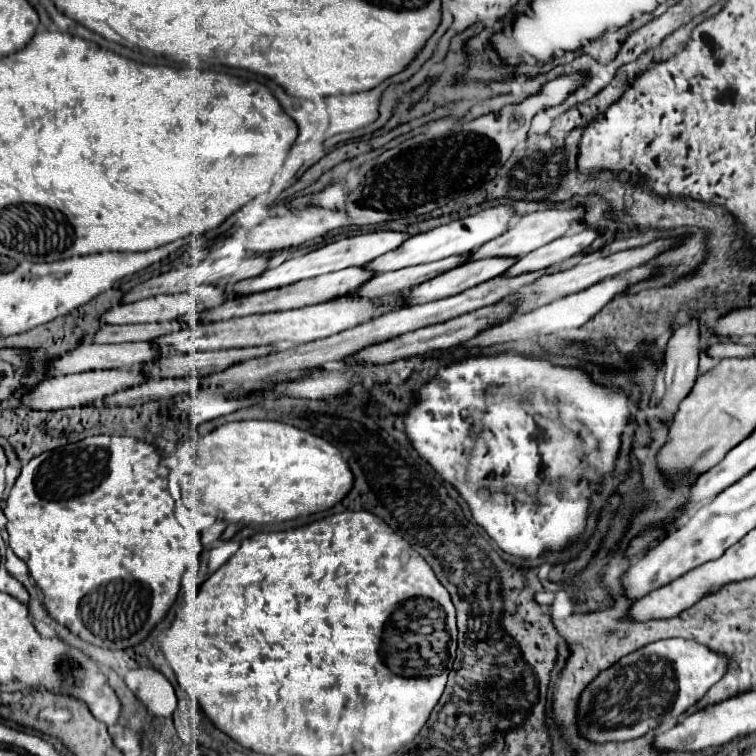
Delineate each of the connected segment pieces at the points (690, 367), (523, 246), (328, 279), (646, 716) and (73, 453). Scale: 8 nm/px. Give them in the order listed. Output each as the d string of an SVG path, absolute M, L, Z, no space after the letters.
M691 319L689 323L675 329L673 337L665 347L665 395L661 407L667 407L673 413L673 403L677 405L689 395L691 387L697 381L697 361L699 361L699 321Z
M575 205L571 209L543 209L543 211L521 215L521 217L517 217L515 223L511 223L511 227L499 239L493 239L491 243L485 243L483 247L479 247L475 251L475 259L485 259L491 255L527 255L533 249L543 247L543 245L563 237L565 233L569 233L573 225L583 221L585 211L587 211L585 205Z
M349 267L343 271L335 271L331 275L321 275L315 279L305 279L287 287L279 287L279 289L269 289L269 291L261 291L261 293L251 293L251 295L243 295L243 297L235 297L219 307L215 307L215 311L209 311L203 315L205 321L221 321L221 319L231 319L231 317L243 317L243 315L253 315L253 313L273 313L273 311L287 311L287 309L299 309L305 305L315 305L315 303L323 303L327 299L335 299L335 297L343 297L349 295L353 291L357 291L361 285L365 285L367 281L371 281L375 277L373 271L365 269L365 267Z
M667 639L667 641L651 643L651 645L643 647L643 651L635 651L635 653L619 659L619 663L615 663L615 667L609 667L607 671L603 671L591 683L591 687L587 687L587 691L583 691L581 701L579 701L579 731L587 739L597 741L597 743L627 741L627 739L641 737L655 727L675 721L691 705L695 705L707 693L707 689L723 677L725 663L727 663L727 659L723 659L721 655L715 655L711 649L707 649L695 641Z
M107 435L87 437L79 443L59 447L55 451L47 451L47 453L41 453L35 459L31 459L23 467L23 475L19 475L19 479L15 481L15 485L9 493L9 499L7 499L7 507L3 509L3 513L7 517L9 547L15 551L15 555L19 559L23 559L27 563L31 577L35 579L35 583L39 585L39 589L43 593L45 611L49 613L51 619L65 625L71 633L75 633L77 637L85 639L91 645L107 647L107 649L127 649L127 647L135 647L137 643L141 643L149 635L149 631L165 617L169 607L175 603L177 593L181 589L181 577L185 573L185 565L187 565L189 557L197 555L201 551L197 533L191 533L185 527L181 527L173 515L173 499L167 489L167 467L159 465L159 461L161 461L161 457L155 447L151 447L143 441L137 441L133 437L107 437Z

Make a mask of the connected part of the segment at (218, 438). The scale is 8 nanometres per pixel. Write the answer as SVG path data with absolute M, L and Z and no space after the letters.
M279 421L225 423L197 437L195 431L175 453L175 473L187 509L235 523L269 523L325 511L351 489L351 469L331 443Z

